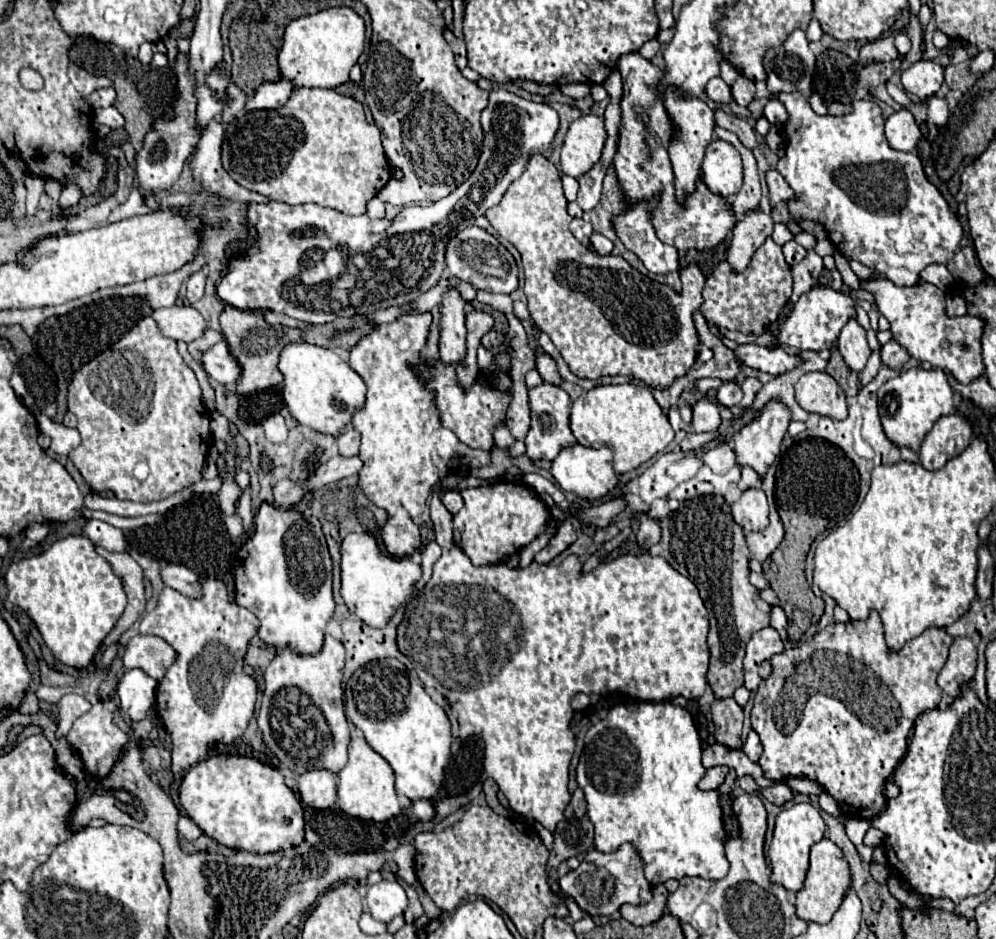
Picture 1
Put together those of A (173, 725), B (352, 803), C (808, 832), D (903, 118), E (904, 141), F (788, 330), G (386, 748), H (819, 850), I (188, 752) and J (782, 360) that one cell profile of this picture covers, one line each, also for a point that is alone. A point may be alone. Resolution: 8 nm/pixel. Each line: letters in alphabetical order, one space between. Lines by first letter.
A I
B
C
D E
F
G
H
J

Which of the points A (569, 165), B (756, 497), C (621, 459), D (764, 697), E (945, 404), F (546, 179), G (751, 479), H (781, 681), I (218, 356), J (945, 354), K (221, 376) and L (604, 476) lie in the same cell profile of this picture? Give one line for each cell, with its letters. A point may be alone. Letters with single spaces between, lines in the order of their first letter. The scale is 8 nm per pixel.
A
B
C
D H
E
F
G
I K
J
L

